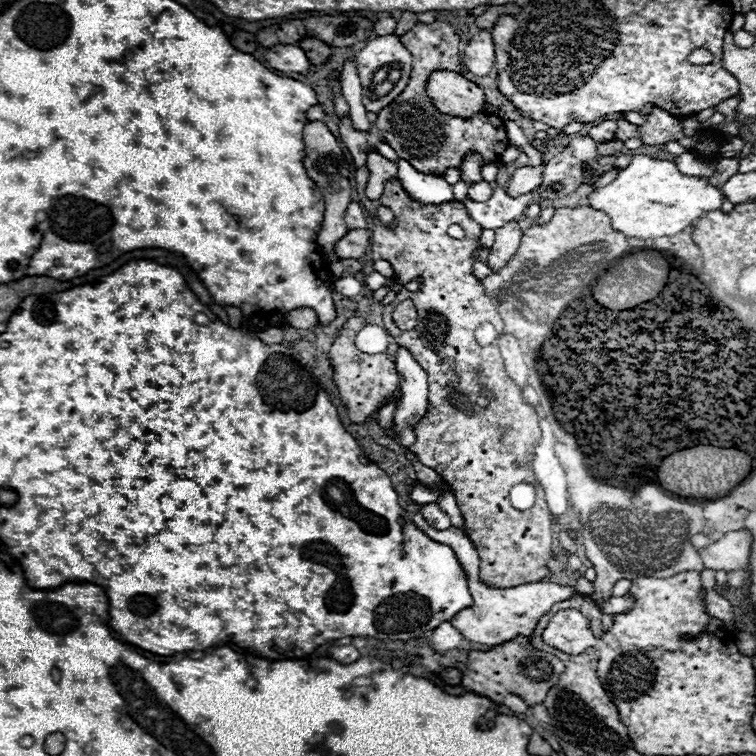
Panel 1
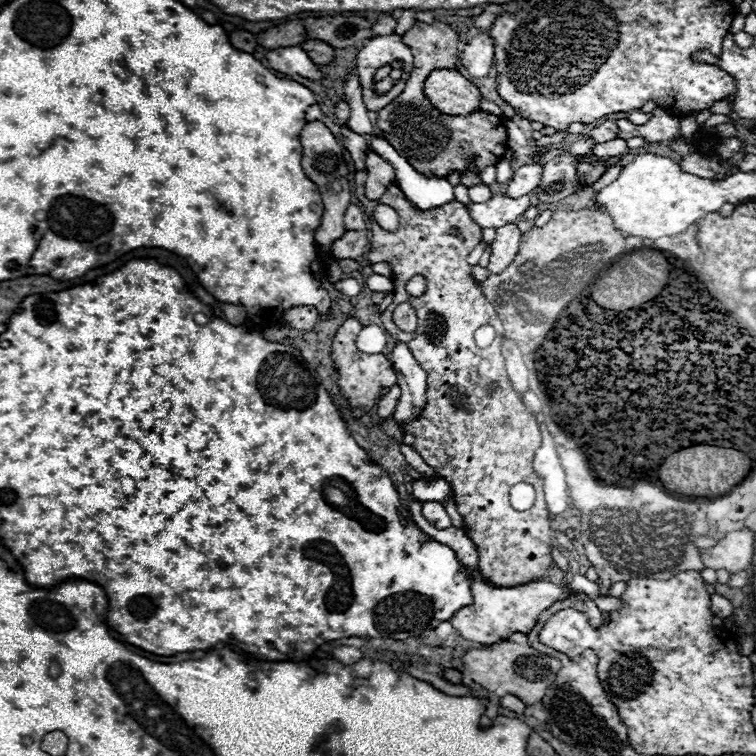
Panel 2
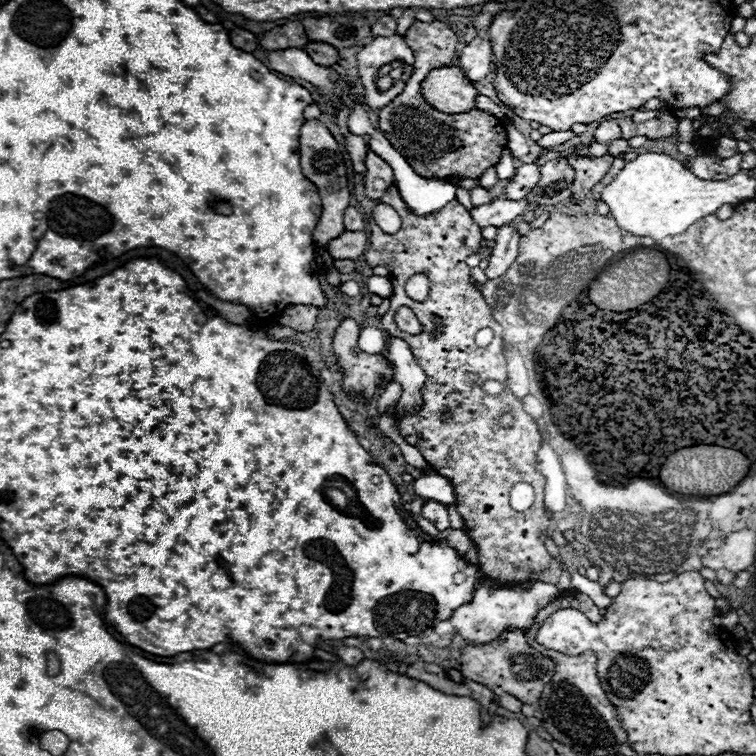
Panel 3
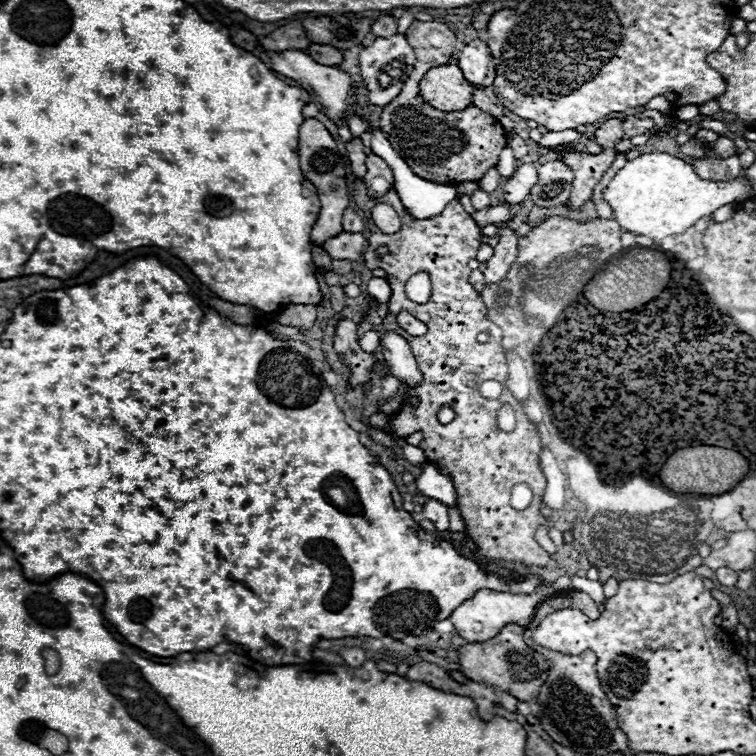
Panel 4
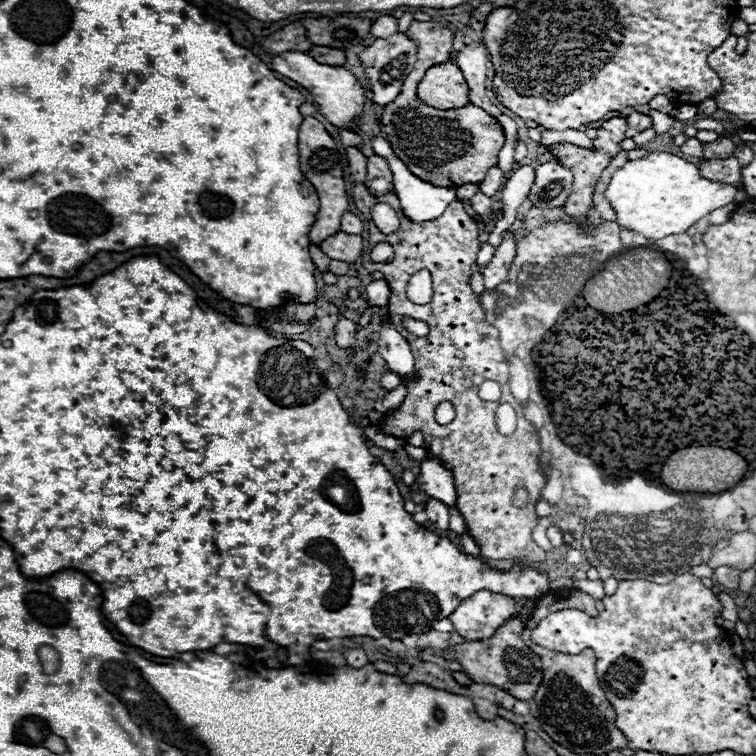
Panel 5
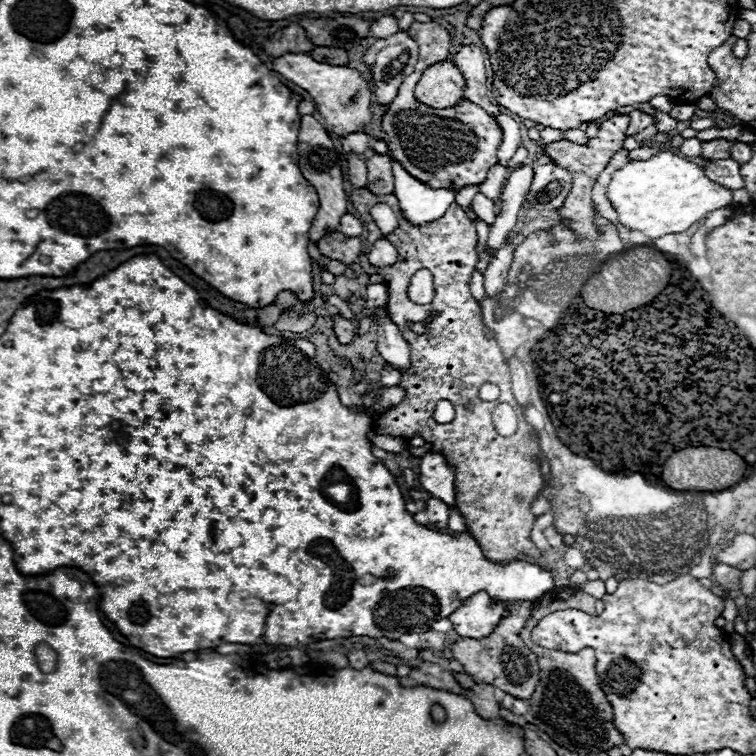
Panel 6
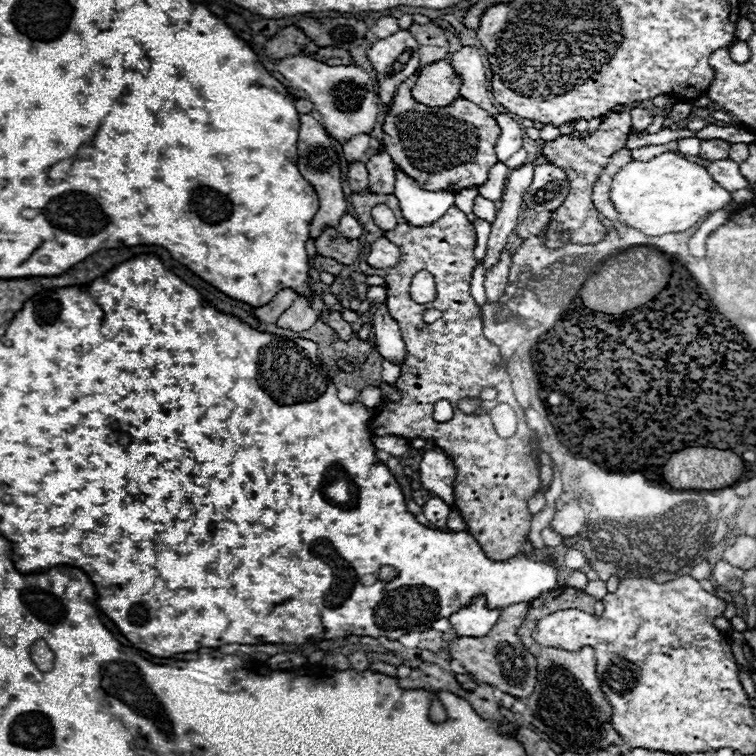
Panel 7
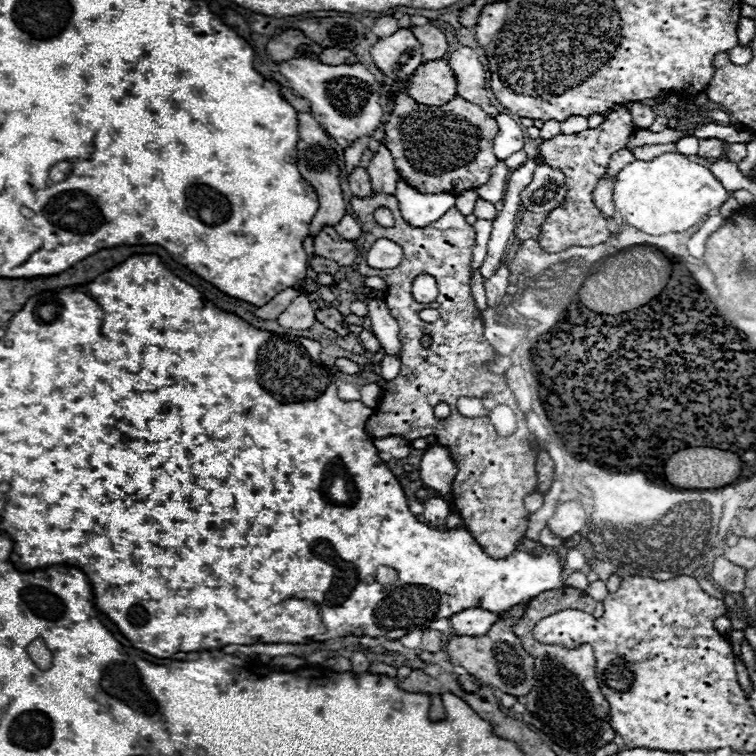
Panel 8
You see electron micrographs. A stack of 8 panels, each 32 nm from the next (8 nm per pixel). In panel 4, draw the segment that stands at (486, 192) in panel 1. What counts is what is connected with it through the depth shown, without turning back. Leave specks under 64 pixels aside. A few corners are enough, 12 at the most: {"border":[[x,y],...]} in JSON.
{"border":[[484,190],[472,192],[472,206],[476,210],[490,206],[492,198]]}

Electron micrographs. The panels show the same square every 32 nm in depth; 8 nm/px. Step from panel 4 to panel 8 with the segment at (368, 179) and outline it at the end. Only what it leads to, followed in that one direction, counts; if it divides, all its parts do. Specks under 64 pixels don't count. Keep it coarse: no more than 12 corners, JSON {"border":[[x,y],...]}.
{"border":[[382,142],[368,164],[374,192],[394,194],[398,172]]}

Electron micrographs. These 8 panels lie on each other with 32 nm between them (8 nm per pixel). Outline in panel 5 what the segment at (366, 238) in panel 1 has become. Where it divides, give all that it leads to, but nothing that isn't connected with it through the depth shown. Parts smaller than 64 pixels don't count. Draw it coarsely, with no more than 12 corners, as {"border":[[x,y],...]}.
{"border":[[338,232],[320,248],[332,260],[356,262],[364,250],[360,234]]}

